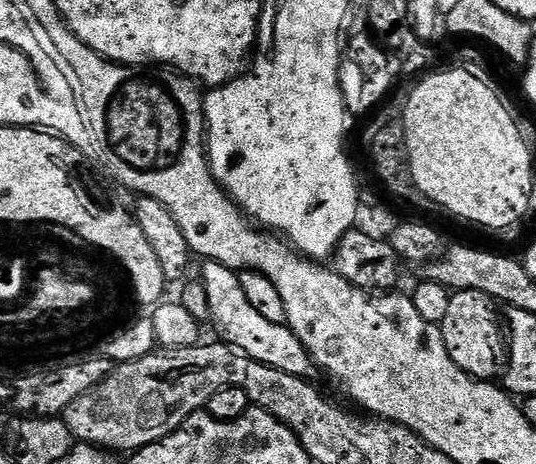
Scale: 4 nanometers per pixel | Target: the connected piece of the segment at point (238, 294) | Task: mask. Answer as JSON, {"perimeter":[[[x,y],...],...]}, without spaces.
{"perimeter":[[[209,261],[201,264],[200,280],[208,295],[209,322],[219,340],[243,351],[248,357],[260,361],[264,365],[272,365],[272,369],[280,369],[284,373],[292,373],[305,379],[315,374],[316,368],[304,345],[296,337],[296,333],[285,323],[268,321],[260,317],[260,312],[244,297],[245,286],[239,272],[228,269],[219,263]]]}

